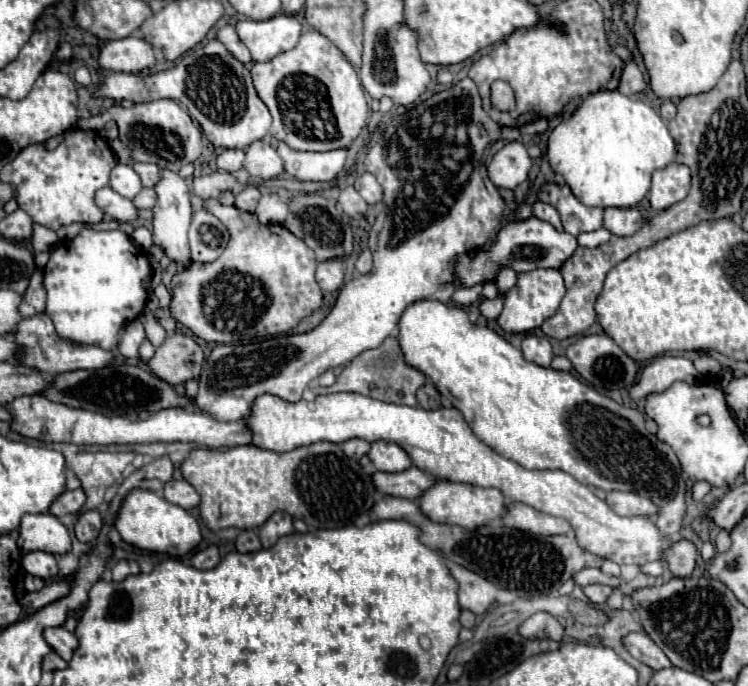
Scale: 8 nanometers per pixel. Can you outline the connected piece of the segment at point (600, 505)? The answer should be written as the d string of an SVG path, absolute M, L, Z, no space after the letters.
M331 393L315 397L313 403L287 403L273 395L257 397L253 403L253 415L247 419L253 429L253 445L271 451L291 451L301 445L317 441L343 443L359 437L369 443L389 441L403 447L413 465L437 479L449 479L457 483L469 483L475 487L495 487L503 491L509 501L525 503L541 513L563 517L571 523L577 541L583 549L611 559L619 565L645 565L647 561L667 559L675 577L689 577L695 567L695 545L689 541L669 541L661 537L655 523L649 517L621 517L603 499L599 499L587 485L575 481L565 471L527 471L519 463L495 453L487 447L457 409L425 411L421 407L405 407L383 403L357 393Z

